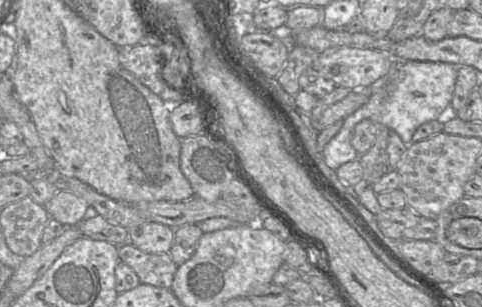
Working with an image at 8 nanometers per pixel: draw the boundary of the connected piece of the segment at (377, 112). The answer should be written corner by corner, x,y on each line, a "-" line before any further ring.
431,61
396,62
394,79
386,84
379,83
367,103
346,117
340,131
326,144
322,152
326,165
336,170
344,163
359,158
351,145
351,138
356,124
364,119
384,124
390,131
396,132
405,144
413,143
413,134
422,124
432,120
443,121
450,113
458,67

